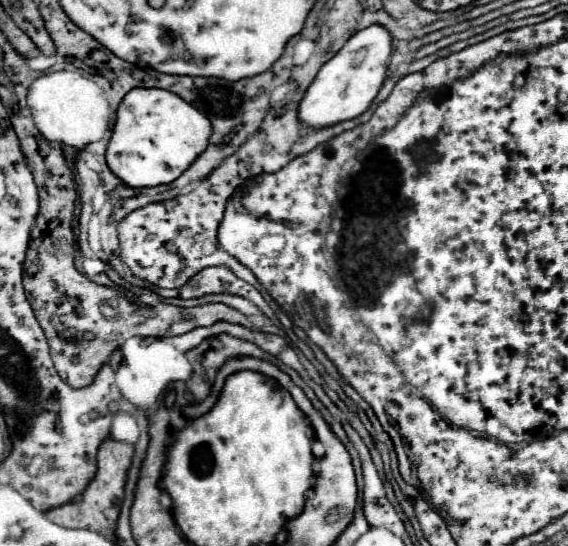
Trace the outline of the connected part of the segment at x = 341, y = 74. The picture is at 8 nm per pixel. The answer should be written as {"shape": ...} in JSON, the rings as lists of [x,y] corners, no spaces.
{"shape":[[[373,24],[353,34],[347,44],[329,62],[321,66],[317,78],[307,88],[299,104],[299,120],[303,120],[307,128],[325,128],[363,114],[385,82],[391,52],[393,38],[389,30],[381,24]]]}

